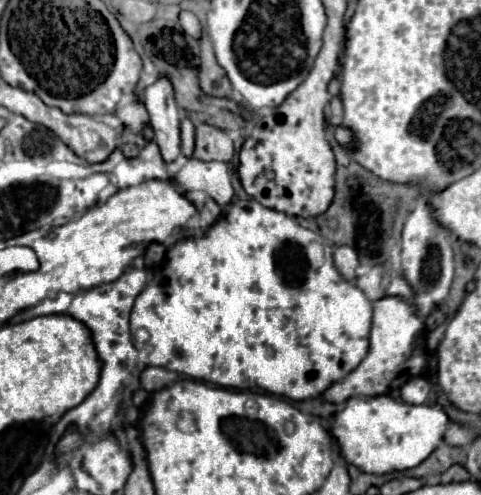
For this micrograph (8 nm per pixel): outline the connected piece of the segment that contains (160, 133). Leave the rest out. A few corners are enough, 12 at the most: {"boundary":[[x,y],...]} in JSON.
{"boundary":[[170,78],[144,90],[162,158],[180,154],[180,114]]}

